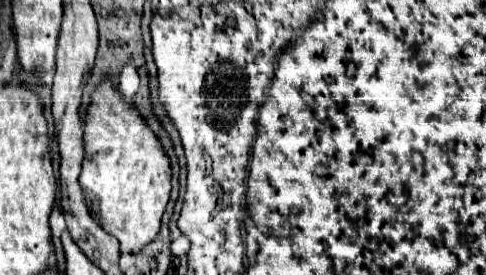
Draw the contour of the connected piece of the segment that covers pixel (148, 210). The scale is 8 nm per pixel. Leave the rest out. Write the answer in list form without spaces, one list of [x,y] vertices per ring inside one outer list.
[[[107,80],[91,96],[83,132],[85,158],[79,184],[85,202],[99,226],[119,240],[121,254],[135,254],[159,234],[161,216],[171,192],[169,158],[137,108],[123,104],[123,98]]]

